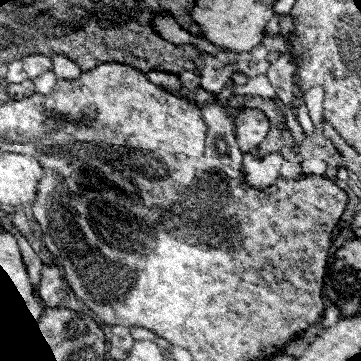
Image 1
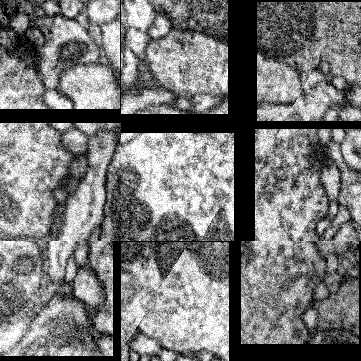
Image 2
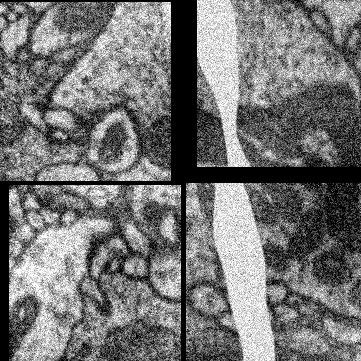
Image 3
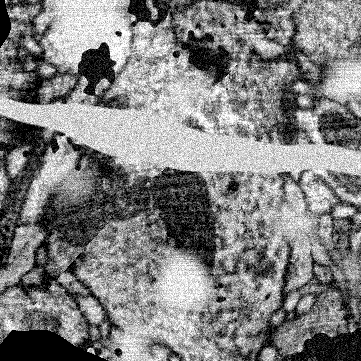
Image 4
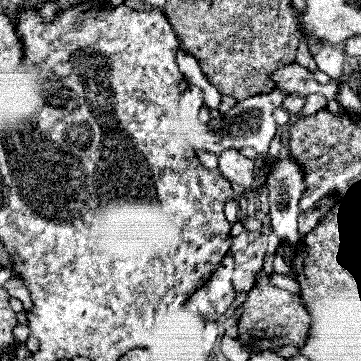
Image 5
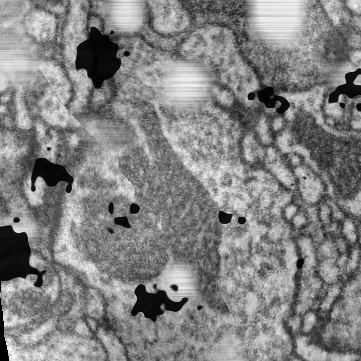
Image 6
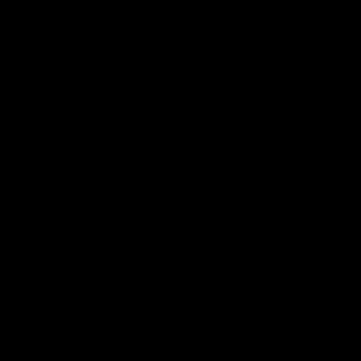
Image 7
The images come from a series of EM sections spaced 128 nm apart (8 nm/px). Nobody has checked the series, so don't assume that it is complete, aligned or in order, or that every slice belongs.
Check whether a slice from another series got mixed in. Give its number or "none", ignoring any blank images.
none

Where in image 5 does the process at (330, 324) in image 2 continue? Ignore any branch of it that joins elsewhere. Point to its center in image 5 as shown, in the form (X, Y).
(275, 321)

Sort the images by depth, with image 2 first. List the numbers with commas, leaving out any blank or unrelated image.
2, 4, 6, 5, 1, 3

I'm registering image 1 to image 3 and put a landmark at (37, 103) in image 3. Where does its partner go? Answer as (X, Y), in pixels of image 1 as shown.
(343, 199)

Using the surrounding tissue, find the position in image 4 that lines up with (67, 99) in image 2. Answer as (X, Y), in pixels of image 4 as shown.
(60, 59)

